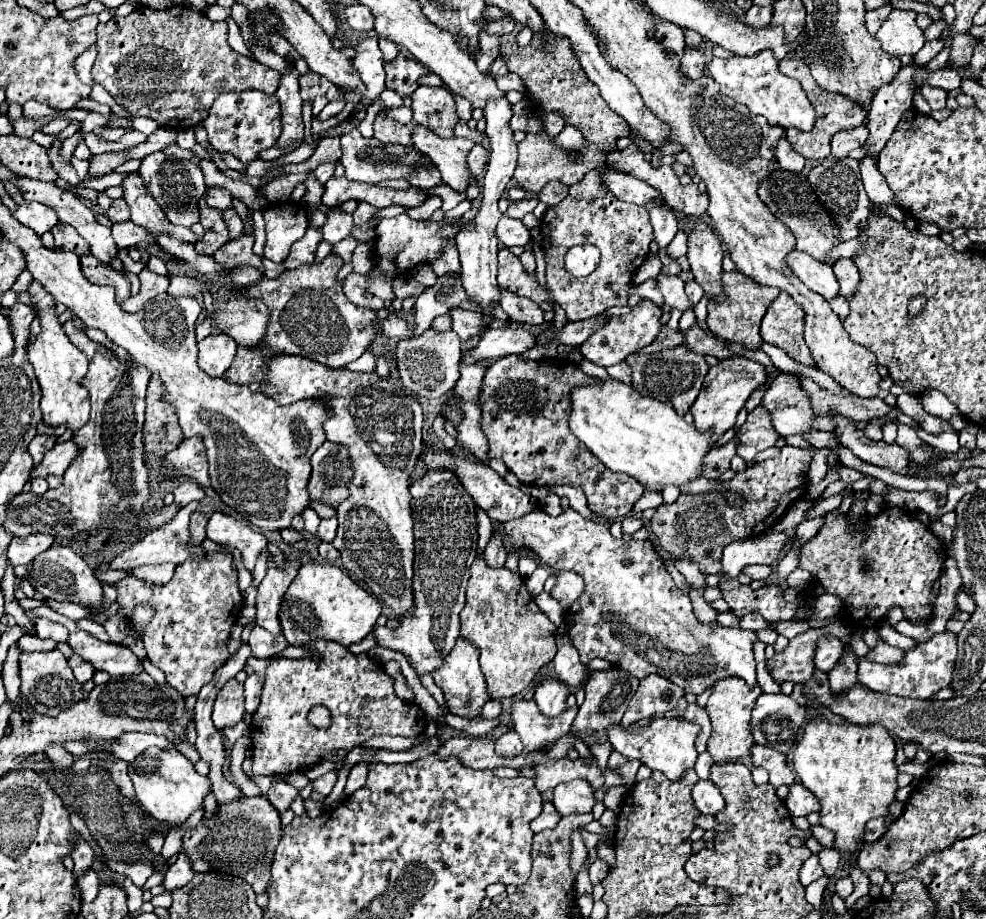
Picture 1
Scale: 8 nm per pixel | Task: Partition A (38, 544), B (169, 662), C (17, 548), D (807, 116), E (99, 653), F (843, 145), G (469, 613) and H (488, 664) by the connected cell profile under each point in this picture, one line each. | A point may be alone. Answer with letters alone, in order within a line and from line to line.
A C
B
D
E
F
G H

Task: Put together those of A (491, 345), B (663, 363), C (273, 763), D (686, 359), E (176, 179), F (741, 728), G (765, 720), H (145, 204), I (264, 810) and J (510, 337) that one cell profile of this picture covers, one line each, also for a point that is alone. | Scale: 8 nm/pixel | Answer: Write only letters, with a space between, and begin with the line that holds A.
A J
B D
C
E
F
G
H
I

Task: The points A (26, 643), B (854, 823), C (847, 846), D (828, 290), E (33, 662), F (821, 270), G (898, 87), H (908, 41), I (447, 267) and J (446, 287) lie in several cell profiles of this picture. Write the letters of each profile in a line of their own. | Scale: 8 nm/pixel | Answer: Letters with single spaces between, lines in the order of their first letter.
A
B C
D F
E
G
H
I
J

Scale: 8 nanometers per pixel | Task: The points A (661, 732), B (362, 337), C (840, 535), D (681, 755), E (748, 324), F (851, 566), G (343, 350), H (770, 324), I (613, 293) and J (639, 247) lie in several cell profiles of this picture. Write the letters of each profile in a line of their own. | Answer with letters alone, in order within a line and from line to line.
A D
B G
C F
E
H
I J

